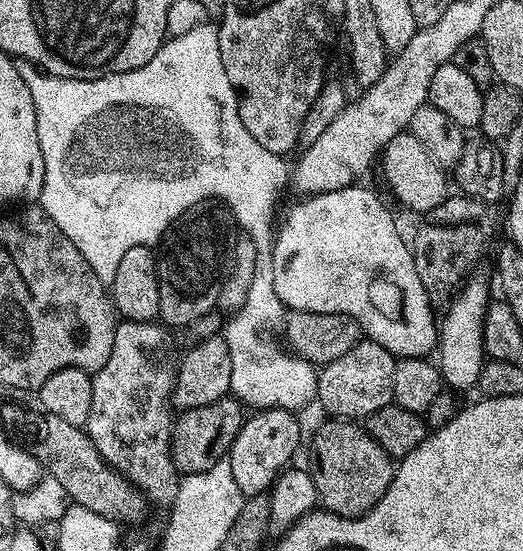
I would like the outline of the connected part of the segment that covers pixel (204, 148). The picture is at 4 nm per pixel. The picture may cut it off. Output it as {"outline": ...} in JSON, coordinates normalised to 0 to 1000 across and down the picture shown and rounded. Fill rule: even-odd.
{"outline":[[[398,44],[384,51],[369,51],[369,58],[354,58],[354,65],[337,69],[321,67],[310,87],[277,116],[260,127],[231,131],[229,134],[205,134],[199,142],[99,142],[94,134],[84,134],[75,122],[61,113],[38,111],[34,114],[40,138],[63,174],[63,189],[71,203],[71,254],[78,261],[78,283],[86,290],[86,334],[82,336],[82,356],[78,377],[140,436],[140,443],[170,472],[170,486],[185,494],[185,501],[199,515],[210,515],[216,501],[224,501],[224,479],[231,479],[231,465],[247,457],[247,450],[256,446],[289,446],[302,441],[312,426],[319,423],[327,405],[338,401],[356,381],[369,377],[379,367],[398,363],[417,363],[442,379],[451,405],[470,430],[484,436],[488,448],[489,477],[484,490],[484,514],[476,515],[476,532],[468,541],[468,552],[451,564],[444,577],[423,603],[423,612],[438,624],[438,661],[442,662],[442,706],[440,713],[465,731],[467,739],[482,746],[520,744],[537,740],[572,748],[577,737],[587,737],[593,730],[604,728],[610,713],[610,681],[604,666],[597,659],[574,650],[568,642],[558,642],[554,633],[532,628],[514,606],[522,604],[547,583],[549,563],[541,548],[528,534],[524,521],[524,485],[522,457],[524,419],[526,419],[526,365],[533,359],[533,343],[553,330],[553,301],[547,301],[543,281],[514,276],[514,269],[499,269],[484,247],[468,232],[468,225],[457,209],[457,176],[449,171],[446,152],[438,138],[430,138],[430,116],[423,116],[423,87],[419,85],[417,45]]]}

